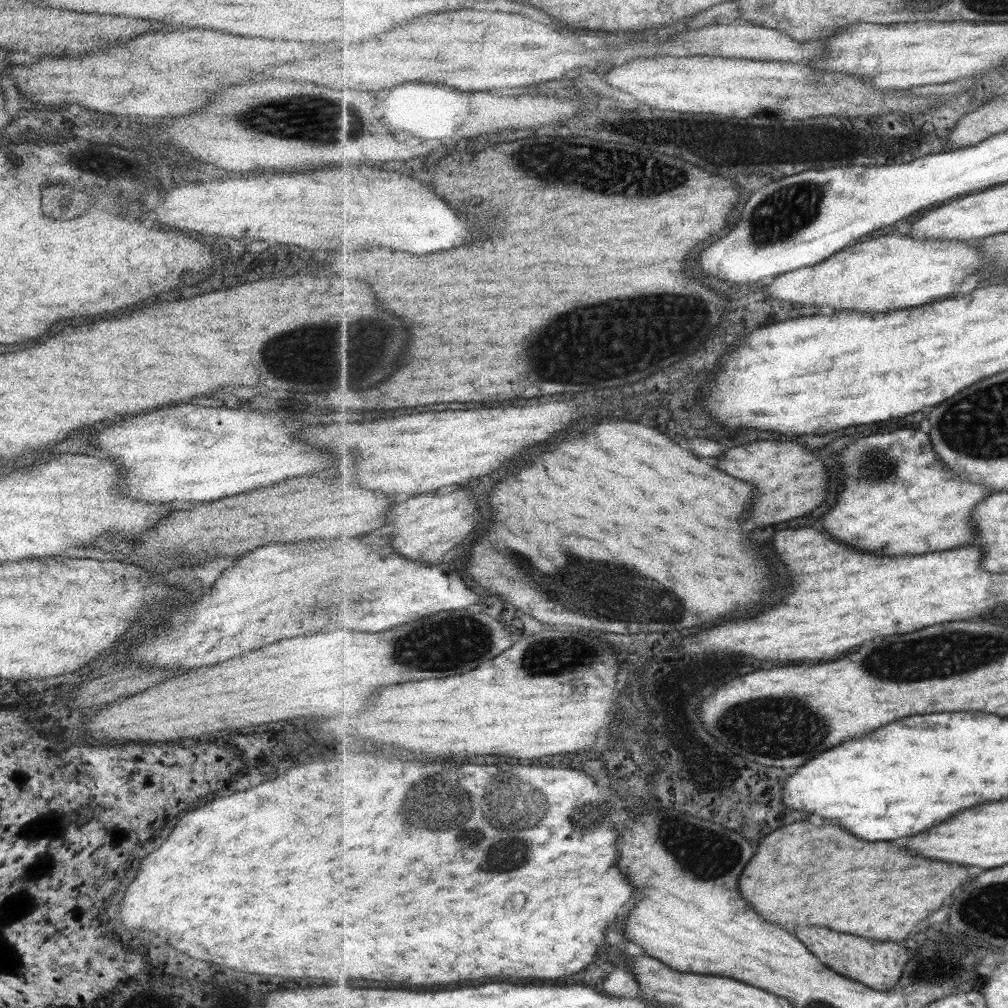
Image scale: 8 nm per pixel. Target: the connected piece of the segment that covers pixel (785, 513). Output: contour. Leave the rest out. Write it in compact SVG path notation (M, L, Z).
M773 440L751 442L731 448L725 456L721 456L719 468L727 470L727 474L735 474L735 478L743 478L745 482L755 482L755 486L759 486L759 492L755 496L755 510L749 514L749 522L755 522L757 526L801 518L821 506L829 496L831 474L827 464L819 454L811 452L803 444Z

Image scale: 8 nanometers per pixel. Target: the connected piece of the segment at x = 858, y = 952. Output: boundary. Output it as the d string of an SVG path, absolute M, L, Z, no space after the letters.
M821 926L797 928L795 936L803 938L803 942L807 942L807 946L811 946L811 950L815 950L815 954L819 954L819 958L823 958L823 962L827 962L833 970L847 978L865 983L875 990L889 991L893 986L897 986L905 974L903 968L909 962L907 948L897 942L875 942L853 934L833 932Z

